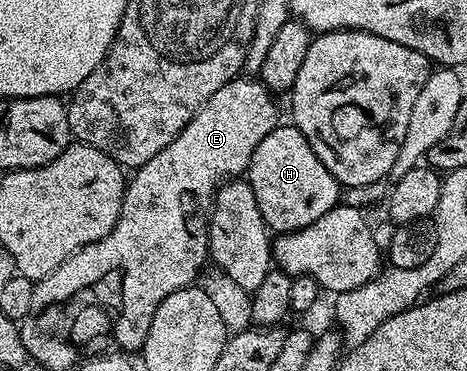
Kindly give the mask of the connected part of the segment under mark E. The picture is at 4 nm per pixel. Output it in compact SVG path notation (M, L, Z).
M238 75L223 87L219 87L219 91L215 91L215 95L211 95L211 99L207 99L207 103L203 103L203 107L199 107L197 114L178 131L175 139L171 139L171 143L167 143L167 147L163 147L163 151L159 151L159 155L155 155L155 159L147 159L147 163L140 165L132 176L128 178L125 187L125 198L119 211L119 219L112 231L103 239L99 239L95 243L83 247L75 255L71 255L62 265L55 267L55 271L51 271L51 275L47 275L42 281L34 284L33 293L36 295L37 301L52 301L55 304L56 301L61 301L61 297L129 297L129 309L125 309L125 318L123 318L125 341L120 348L125 351L131 351L132 349L137 349L137 351L144 350L145 336L149 330L149 323L146 320L147 310L150 308L151 303L167 299L167 295L192 286L196 282L193 280L196 279L197 272L201 269L201 264L207 261L209 257L209 214L213 211L215 191L220 189L226 181L240 178L248 170L251 155L255 155L255 147L259 147L259 142L272 129L277 128L279 118L277 118L277 105L273 101L276 100L274 94L270 93L269 88L261 80L254 79L249 75Z

